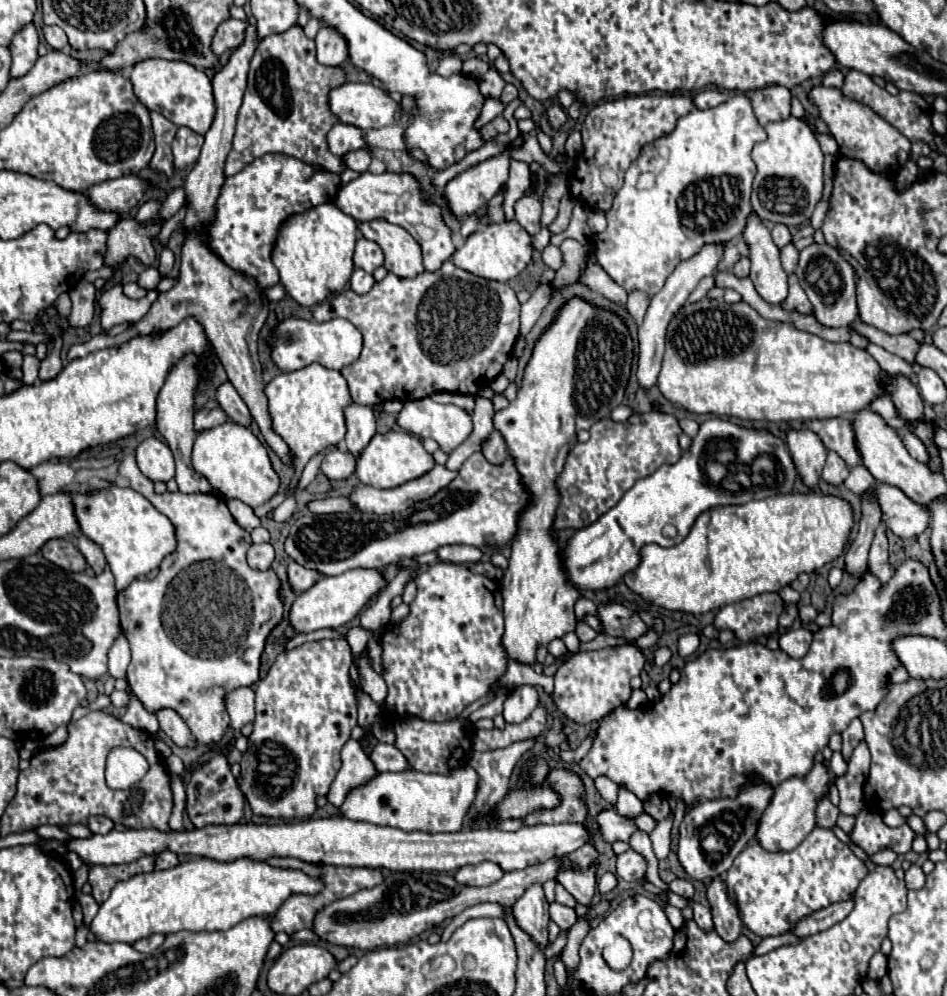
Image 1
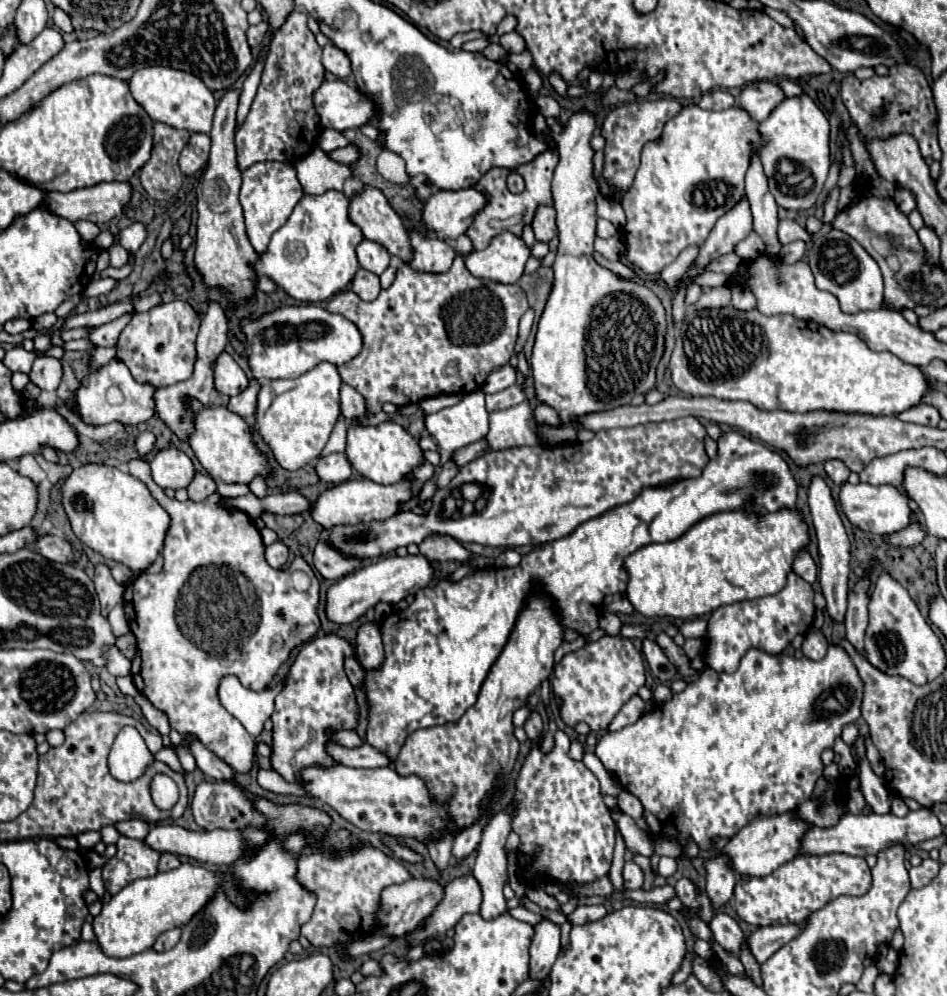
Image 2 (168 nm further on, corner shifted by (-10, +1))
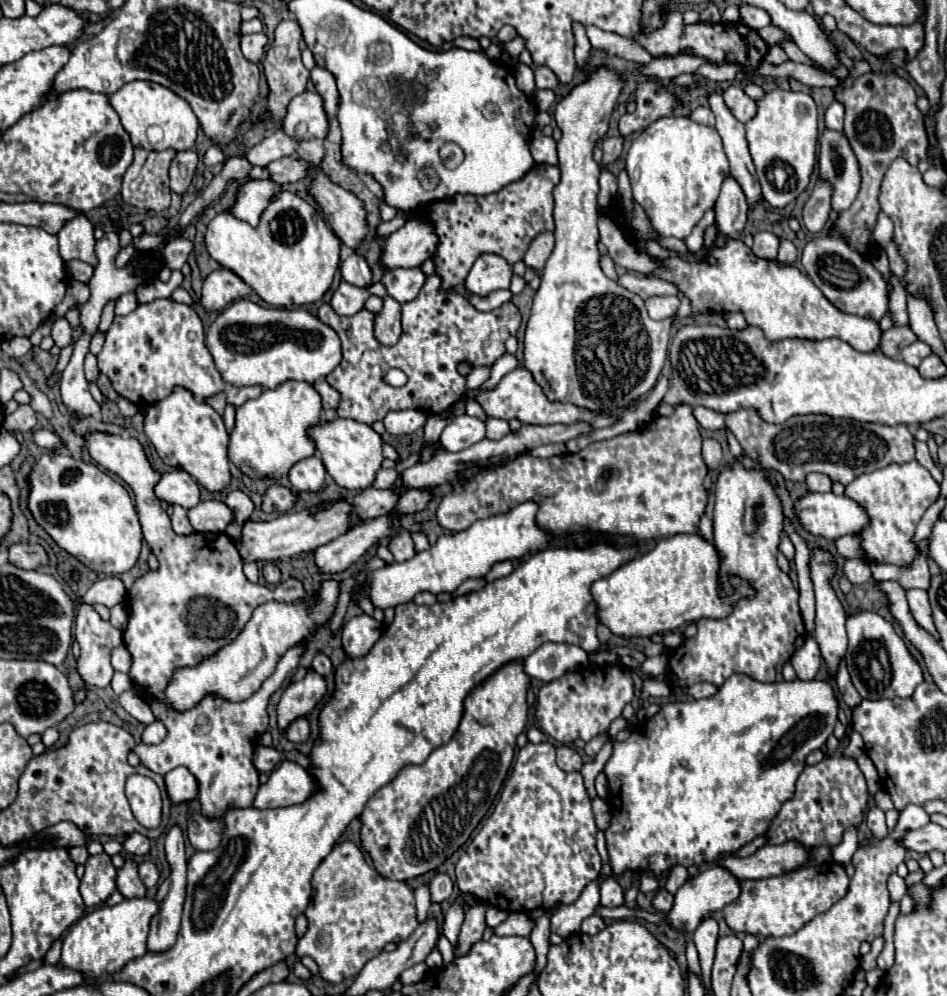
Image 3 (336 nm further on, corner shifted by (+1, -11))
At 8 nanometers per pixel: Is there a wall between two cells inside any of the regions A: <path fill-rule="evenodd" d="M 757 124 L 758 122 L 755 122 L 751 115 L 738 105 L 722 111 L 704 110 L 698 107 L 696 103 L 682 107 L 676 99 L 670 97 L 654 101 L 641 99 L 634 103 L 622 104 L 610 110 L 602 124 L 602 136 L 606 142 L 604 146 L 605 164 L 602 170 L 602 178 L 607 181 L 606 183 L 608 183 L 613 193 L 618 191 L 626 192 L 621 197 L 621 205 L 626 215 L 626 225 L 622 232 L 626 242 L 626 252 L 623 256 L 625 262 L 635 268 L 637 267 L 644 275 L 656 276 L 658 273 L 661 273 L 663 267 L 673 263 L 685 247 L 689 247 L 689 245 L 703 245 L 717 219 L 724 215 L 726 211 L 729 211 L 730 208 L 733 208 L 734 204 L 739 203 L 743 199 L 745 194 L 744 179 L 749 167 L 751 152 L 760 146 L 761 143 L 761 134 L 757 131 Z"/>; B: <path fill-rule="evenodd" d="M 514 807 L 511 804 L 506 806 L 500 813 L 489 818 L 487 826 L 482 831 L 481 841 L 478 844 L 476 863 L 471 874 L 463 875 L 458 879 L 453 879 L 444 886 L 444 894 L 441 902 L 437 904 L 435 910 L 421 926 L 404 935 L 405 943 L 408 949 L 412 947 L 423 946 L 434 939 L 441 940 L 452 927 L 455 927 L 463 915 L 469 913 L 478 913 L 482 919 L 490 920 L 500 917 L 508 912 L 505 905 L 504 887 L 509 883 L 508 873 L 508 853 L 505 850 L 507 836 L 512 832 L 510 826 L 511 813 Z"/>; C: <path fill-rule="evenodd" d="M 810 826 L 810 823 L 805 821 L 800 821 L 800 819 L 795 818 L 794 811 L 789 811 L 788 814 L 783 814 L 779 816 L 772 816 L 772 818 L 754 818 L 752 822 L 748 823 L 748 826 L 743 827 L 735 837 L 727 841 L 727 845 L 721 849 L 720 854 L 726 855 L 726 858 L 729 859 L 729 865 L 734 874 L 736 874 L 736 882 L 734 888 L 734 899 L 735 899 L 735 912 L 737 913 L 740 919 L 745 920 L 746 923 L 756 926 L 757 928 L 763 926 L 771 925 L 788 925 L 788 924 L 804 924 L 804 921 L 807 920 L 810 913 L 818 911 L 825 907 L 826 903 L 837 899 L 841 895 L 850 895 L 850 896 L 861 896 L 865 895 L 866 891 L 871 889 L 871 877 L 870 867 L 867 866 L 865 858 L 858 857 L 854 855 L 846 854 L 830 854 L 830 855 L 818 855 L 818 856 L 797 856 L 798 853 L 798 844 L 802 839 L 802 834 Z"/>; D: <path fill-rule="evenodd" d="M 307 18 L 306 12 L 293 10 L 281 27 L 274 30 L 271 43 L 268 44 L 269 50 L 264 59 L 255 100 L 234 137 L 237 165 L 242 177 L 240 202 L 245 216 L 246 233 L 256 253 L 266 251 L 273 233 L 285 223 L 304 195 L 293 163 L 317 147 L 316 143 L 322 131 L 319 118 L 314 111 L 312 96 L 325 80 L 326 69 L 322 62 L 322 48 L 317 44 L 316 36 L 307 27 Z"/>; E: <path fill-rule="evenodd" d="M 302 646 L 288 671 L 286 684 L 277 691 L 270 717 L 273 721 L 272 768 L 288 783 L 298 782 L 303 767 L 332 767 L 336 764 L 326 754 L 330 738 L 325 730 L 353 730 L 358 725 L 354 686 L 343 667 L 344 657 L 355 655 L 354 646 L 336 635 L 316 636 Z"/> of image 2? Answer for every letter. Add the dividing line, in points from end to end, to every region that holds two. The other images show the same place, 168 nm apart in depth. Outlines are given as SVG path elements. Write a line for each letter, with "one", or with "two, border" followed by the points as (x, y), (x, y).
A: two, border (682, 107), (662, 127), (658, 137), (649, 140), (641, 148), (636, 172), (626, 191)
B: two, border (472, 873), (481, 891), (481, 902), (478, 912)
C: two, border (796, 856), (780, 864), (764, 876), (747, 877), (739, 875), (737, 877)
D: two, border (292, 163), (271, 159), (263, 160), (254, 162), (241, 172)
E: one

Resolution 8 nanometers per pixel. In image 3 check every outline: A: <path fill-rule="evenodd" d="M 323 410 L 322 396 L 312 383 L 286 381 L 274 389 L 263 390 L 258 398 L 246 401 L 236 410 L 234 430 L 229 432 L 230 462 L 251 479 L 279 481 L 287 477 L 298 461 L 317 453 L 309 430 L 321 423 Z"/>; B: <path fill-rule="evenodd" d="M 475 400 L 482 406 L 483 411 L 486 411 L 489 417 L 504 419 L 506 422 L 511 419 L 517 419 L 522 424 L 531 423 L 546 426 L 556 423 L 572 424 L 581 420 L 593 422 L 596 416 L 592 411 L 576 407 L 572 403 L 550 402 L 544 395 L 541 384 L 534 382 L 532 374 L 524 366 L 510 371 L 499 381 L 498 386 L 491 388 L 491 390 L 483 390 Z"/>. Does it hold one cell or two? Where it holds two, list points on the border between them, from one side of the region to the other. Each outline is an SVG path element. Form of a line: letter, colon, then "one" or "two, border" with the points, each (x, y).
A: one
B: one

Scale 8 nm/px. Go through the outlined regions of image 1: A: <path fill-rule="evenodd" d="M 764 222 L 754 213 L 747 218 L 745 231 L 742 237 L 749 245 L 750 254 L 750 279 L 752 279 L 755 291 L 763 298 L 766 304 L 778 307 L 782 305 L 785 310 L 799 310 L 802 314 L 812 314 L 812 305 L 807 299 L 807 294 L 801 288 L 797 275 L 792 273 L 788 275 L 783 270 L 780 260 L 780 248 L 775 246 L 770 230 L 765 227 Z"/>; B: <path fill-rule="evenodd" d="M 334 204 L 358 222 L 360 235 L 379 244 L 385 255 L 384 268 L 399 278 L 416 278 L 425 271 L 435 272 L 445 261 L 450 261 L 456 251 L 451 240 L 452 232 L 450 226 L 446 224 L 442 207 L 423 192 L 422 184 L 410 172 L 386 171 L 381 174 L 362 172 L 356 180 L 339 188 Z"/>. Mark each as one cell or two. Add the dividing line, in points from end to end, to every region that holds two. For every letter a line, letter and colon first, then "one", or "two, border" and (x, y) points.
A: two, border (788, 275), (788, 293), (782, 305)
B: two, border (358, 223), (383, 218), (400, 225), (420, 246), (422, 265), (426, 270)

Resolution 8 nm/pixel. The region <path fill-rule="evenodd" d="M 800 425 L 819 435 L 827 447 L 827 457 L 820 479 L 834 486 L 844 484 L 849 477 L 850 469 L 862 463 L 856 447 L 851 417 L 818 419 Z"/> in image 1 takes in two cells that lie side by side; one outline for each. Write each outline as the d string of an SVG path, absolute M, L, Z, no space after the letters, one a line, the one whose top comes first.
M838 416L818 419L800 425L819 435L823 444L827 447L827 451L837 452L845 460L849 469L862 463L861 455L856 447L851 417Z
M828 451L823 471L820 473L822 478L828 484L838 486L844 484L849 477L850 469L845 460L835 451Z

